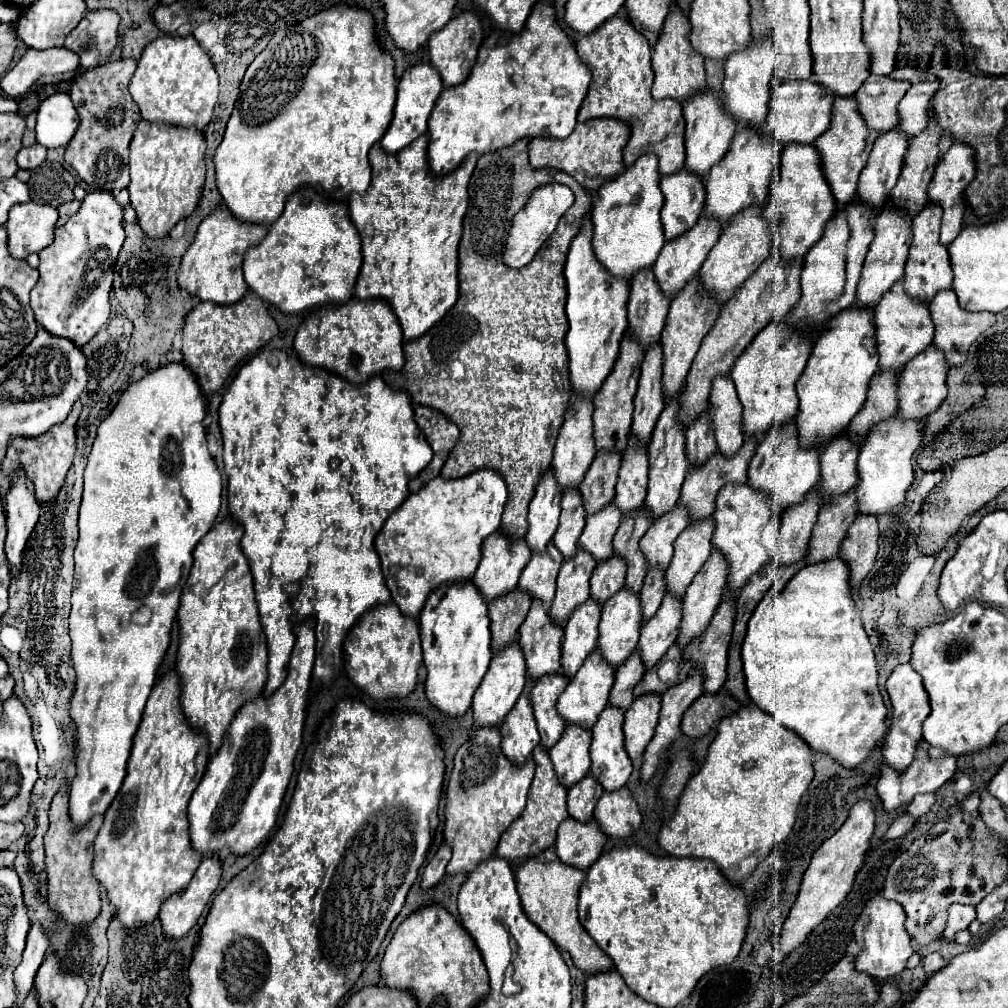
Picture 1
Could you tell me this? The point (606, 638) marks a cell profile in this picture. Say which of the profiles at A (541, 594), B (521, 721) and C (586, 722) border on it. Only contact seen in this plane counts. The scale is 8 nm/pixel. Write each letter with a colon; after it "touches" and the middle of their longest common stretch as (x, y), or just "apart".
A: apart
B: apart
C: touches (604, 660)

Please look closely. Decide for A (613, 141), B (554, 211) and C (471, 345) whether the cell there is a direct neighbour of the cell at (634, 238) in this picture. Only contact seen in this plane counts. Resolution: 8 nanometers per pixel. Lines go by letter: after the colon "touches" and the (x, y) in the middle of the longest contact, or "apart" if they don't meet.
A: touches (611, 179)
B: apart
C: touches (592, 204)

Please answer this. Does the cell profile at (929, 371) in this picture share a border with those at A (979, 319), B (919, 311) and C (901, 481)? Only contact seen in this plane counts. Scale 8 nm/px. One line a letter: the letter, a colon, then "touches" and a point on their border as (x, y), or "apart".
A: touches (942, 353)
B: touches (914, 358)
C: touches (909, 419)

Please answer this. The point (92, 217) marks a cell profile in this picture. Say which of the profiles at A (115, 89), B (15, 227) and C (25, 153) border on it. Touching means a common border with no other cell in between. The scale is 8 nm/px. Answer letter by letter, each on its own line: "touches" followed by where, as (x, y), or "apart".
A: touches (103, 190)
B: touches (52, 242)
C: apart

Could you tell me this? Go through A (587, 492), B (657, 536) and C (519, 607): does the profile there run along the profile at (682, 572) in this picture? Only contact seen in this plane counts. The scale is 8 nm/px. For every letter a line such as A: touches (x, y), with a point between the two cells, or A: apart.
A: apart
B: touches (673, 546)
C: apart

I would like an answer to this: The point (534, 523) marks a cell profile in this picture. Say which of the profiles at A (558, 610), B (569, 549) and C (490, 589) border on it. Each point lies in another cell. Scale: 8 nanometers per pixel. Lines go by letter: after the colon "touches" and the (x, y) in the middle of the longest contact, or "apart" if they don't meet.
A: apart
B: touches (558, 518)
C: touches (527, 545)

